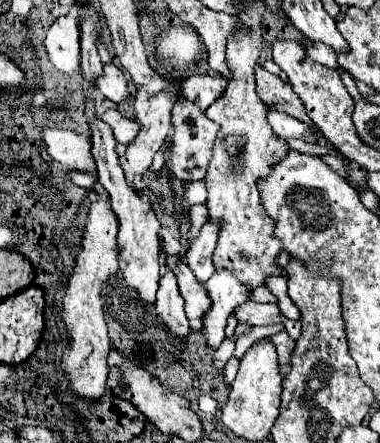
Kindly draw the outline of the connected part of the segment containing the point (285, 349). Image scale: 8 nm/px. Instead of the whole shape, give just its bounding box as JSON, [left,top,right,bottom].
[269,332,295,374]

